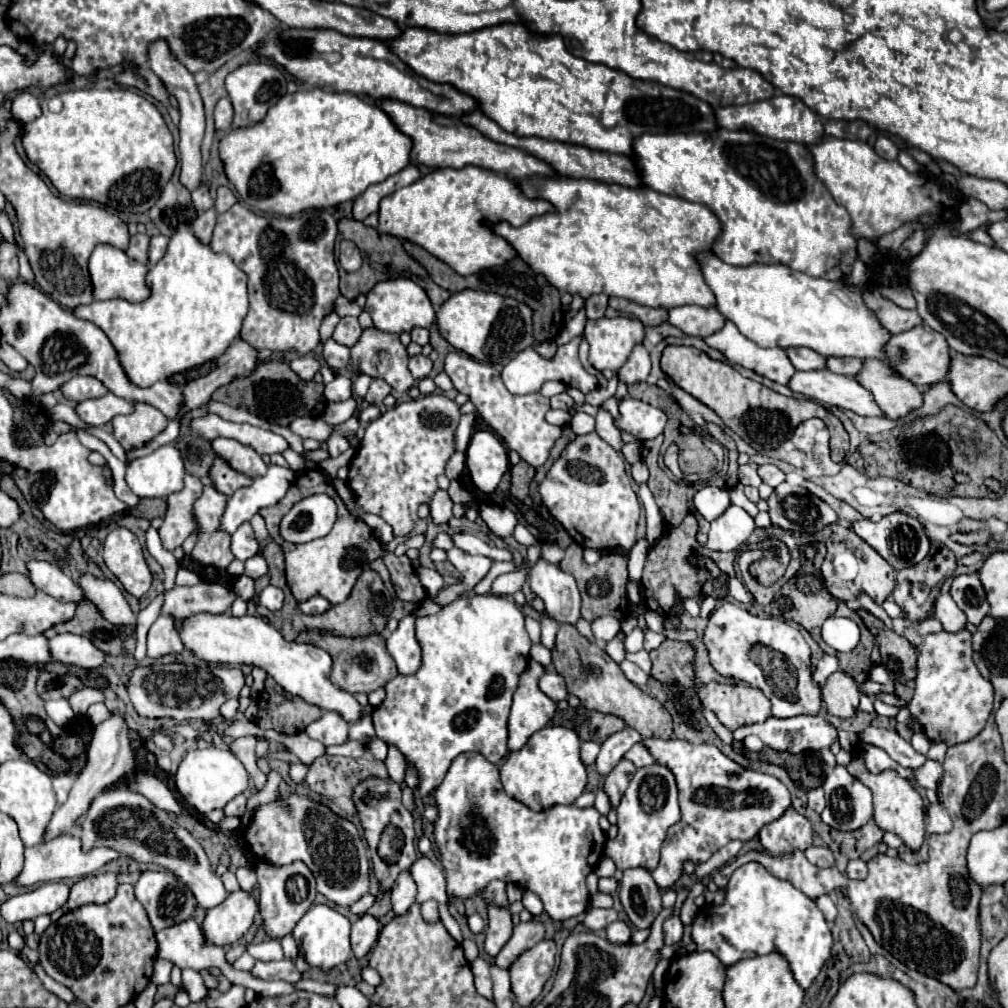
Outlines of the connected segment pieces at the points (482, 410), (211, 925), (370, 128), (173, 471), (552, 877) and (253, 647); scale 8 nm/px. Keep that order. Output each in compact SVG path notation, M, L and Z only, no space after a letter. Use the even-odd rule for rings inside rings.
M453 351L448 354L445 369L453 383L453 387L459 393L469 395L469 401L475 405L477 413L483 417L483 421L503 439L507 449L513 449L521 455L523 461L527 461L533 467L541 467L555 441L561 437L563 429L549 425L545 421L545 413L549 409L547 397L541 393L529 393L529 395L513 395L507 391L507 387L501 381L501 375L495 367L481 363L465 353Z
M239 889L231 893L225 903L207 911L207 917L203 921L203 933L207 943L219 947L237 943L253 925L257 909L259 907L253 891Z
M323 89L283 95L261 123L247 129L233 129L219 143L225 175L235 185L245 205L285 217L305 209L323 209L357 199L369 185L381 183L389 175L405 169L411 163L411 149L413 139L399 131L393 119L375 101L353 93Z
M173 445L135 459L127 465L125 481L137 497L165 497L183 487L185 467Z
M459 755L451 763L443 783L435 789L435 801L439 809L435 839L441 853L449 899L467 899L481 891L489 881L501 879L505 883L517 883L523 889L535 891L541 897L545 911L555 921L567 921L587 909L589 891L585 879L603 857L607 841L603 835L605 831L599 827L601 815L595 807L579 809L577 805L553 805L545 811L533 811L505 793L497 767L483 755Z
M193 615L181 623L181 641L189 651L199 659L209 663L227 663L227 665L253 665L265 669L289 695L297 695L307 703L313 703L321 709L339 713L347 723L353 723L363 717L363 707L353 693L347 693L331 683L331 655L315 645L285 641L283 635L261 617L233 617L223 615Z

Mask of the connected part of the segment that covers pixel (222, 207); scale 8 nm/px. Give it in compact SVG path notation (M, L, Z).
M217 187L217 201L215 201L215 209L217 213L225 213L231 205L235 205L239 199L237 195L229 189L229 187Z

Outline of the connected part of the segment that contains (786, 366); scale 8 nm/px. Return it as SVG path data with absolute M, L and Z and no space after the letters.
M725 319L725 325L719 333L713 333L705 339L705 343L713 349L719 349L729 363L741 365L745 369L755 371L771 381L787 385L789 379L795 375L795 367L787 357L785 349L763 349L751 339L747 339L733 321Z

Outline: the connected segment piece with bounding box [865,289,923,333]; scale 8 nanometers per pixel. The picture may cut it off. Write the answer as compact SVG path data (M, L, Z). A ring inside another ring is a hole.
M865 291L865 303L869 303L869 307L873 307L873 311L877 311L877 317L881 319L883 327L887 327L891 333L903 333L909 331L917 325L923 323L921 315L913 309L901 309L895 303L891 303L889 299L881 297L879 291Z

